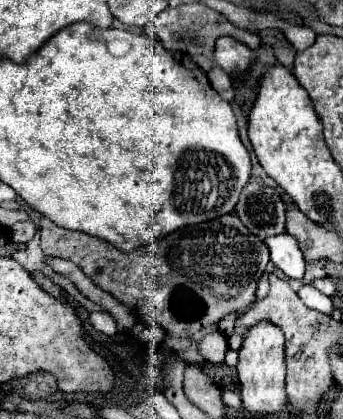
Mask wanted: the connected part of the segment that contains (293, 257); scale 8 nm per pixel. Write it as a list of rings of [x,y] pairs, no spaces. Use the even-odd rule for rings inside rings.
[[[276,234],[264,240],[264,244],[270,250],[270,260],[276,268],[280,268],[288,278],[302,278],[304,276],[304,258],[302,258],[302,250],[298,246],[298,240],[288,234]]]

